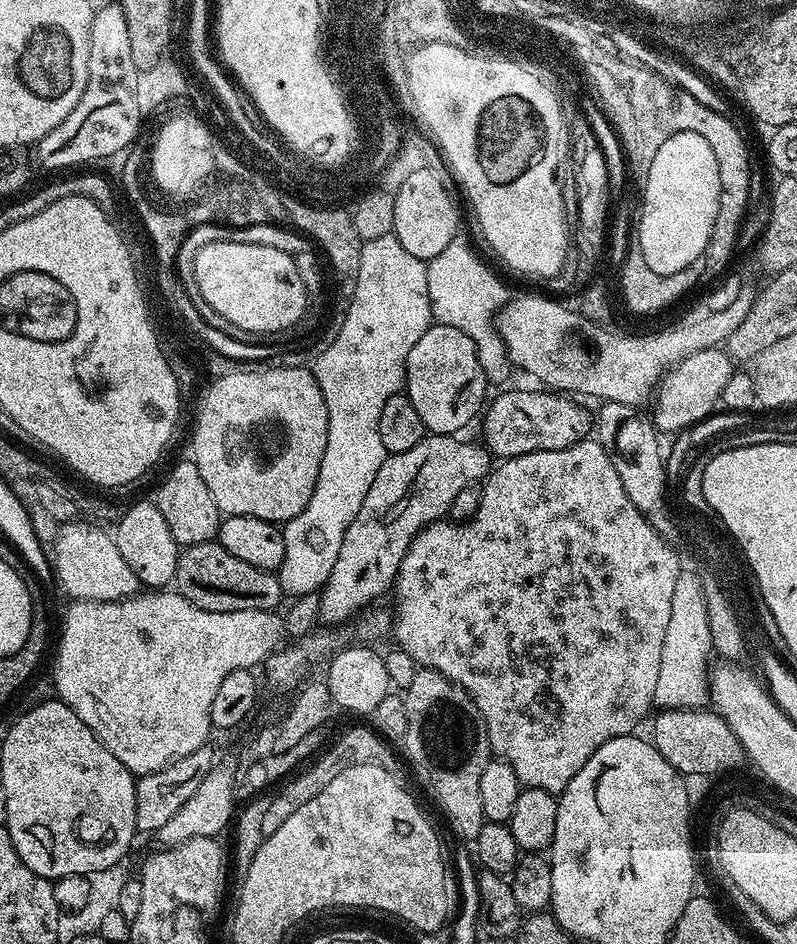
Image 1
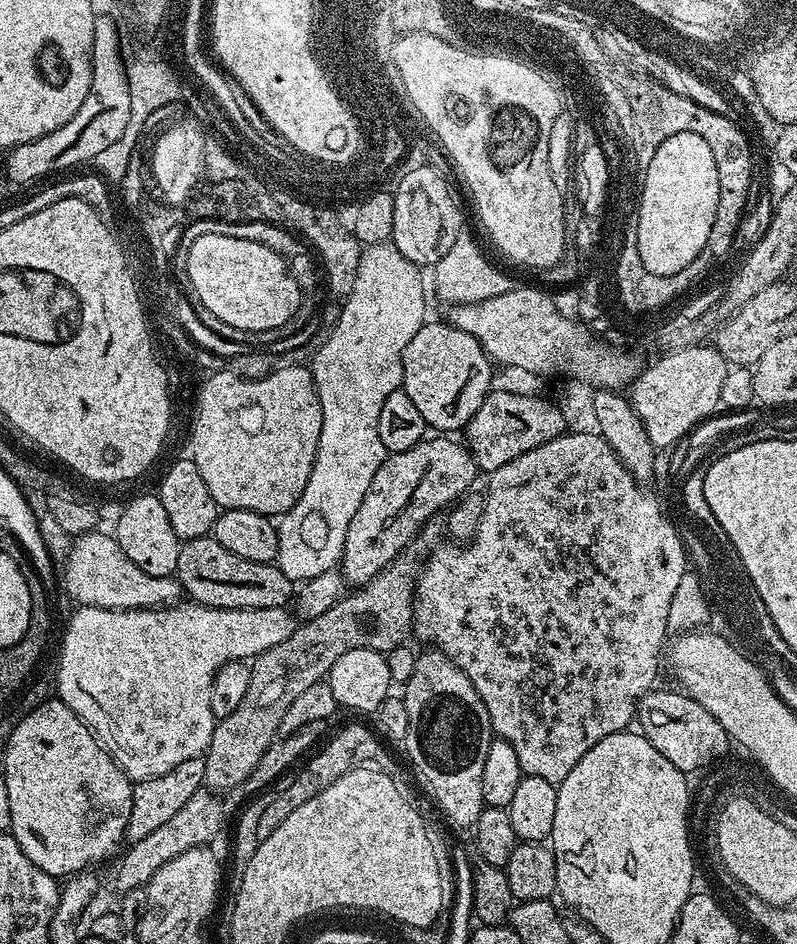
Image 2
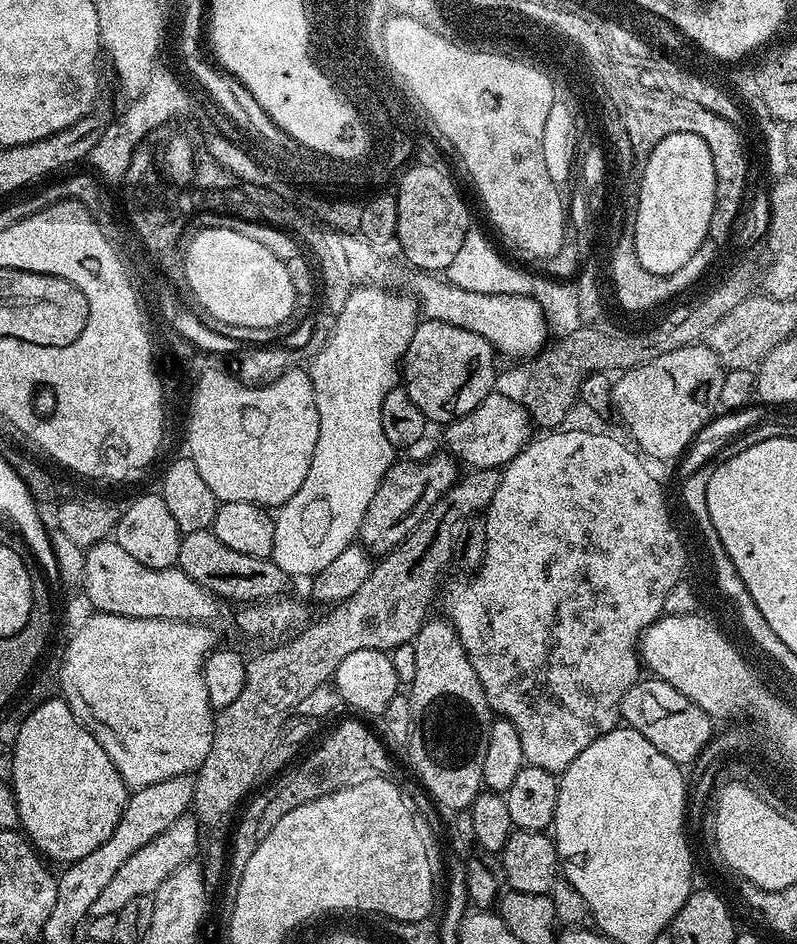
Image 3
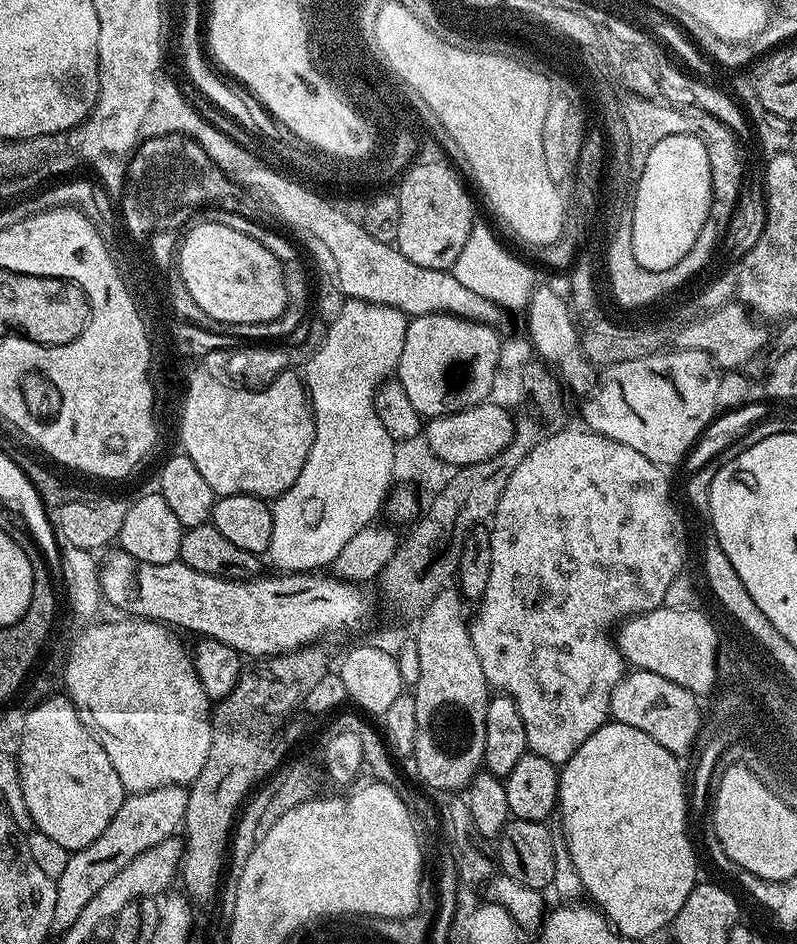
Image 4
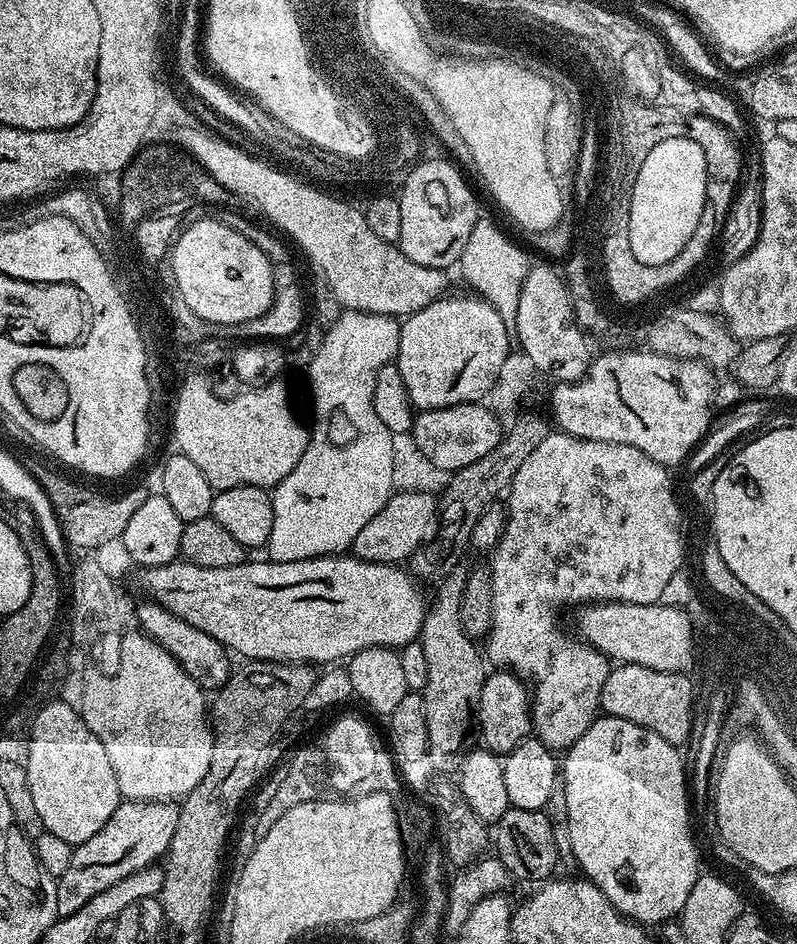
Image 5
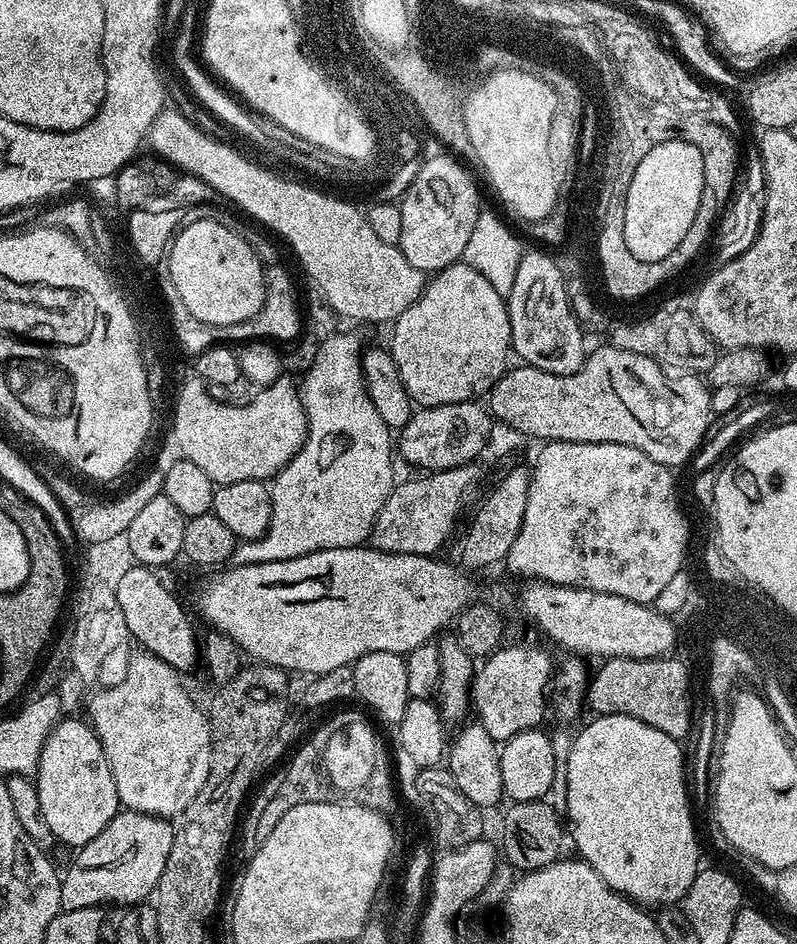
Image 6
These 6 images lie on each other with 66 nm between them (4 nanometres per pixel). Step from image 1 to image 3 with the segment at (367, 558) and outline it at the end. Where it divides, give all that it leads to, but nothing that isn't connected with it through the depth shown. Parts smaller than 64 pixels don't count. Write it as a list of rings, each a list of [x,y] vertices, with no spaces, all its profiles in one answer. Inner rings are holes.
[[[443,455],[432,456],[429,460],[422,461],[421,464],[416,460],[404,460],[401,464],[399,461],[393,463],[392,467],[389,468],[388,473],[382,478],[374,498],[370,498],[370,506],[366,510],[360,526],[358,540],[368,549],[369,553],[383,554],[401,544],[412,533],[414,526],[418,526],[418,522],[422,522],[422,518],[426,518],[429,510],[442,499],[444,492],[450,490],[456,483],[458,479],[457,461],[451,455]]]

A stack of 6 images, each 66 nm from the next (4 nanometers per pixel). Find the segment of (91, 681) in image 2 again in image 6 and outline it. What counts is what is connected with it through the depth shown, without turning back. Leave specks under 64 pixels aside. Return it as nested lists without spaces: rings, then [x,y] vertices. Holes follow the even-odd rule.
[[[141,651],[139,654],[133,655],[130,666],[124,673],[123,679],[118,686],[97,691],[91,697],[90,711],[92,710],[92,717],[90,717],[90,723],[92,729],[96,732],[96,737],[102,742],[102,750],[106,754],[106,758],[110,762],[110,770],[114,774],[118,798],[127,811],[145,812],[151,816],[176,818],[179,817],[181,812],[186,810],[186,806],[190,806],[190,802],[194,802],[198,790],[202,790],[202,786],[206,786],[206,778],[210,774],[210,758],[212,757],[212,731],[208,725],[205,709],[203,707],[200,709],[192,701],[191,694],[184,689],[184,684],[180,680],[183,680],[181,673],[171,668],[166,662],[162,662],[162,658],[153,656],[150,652]]]

